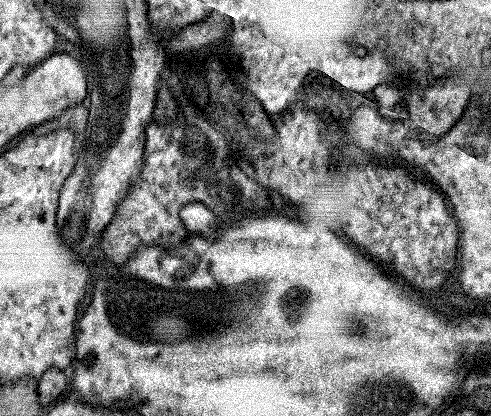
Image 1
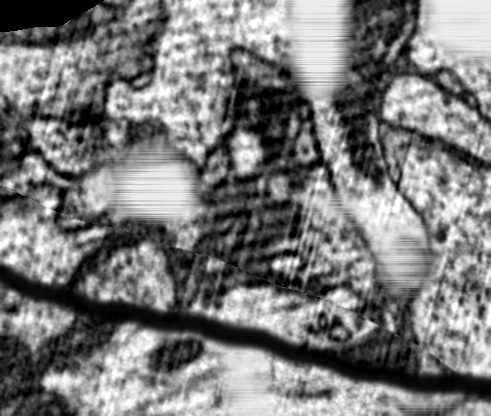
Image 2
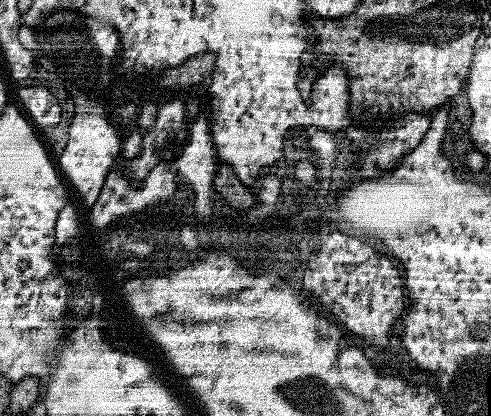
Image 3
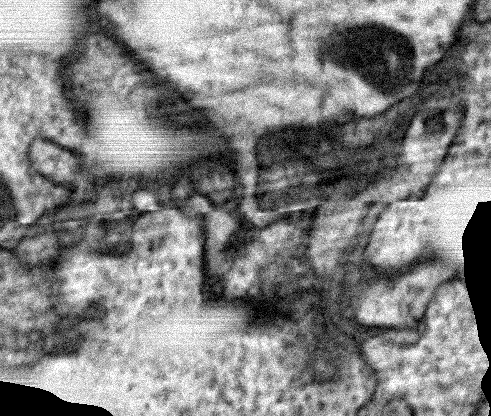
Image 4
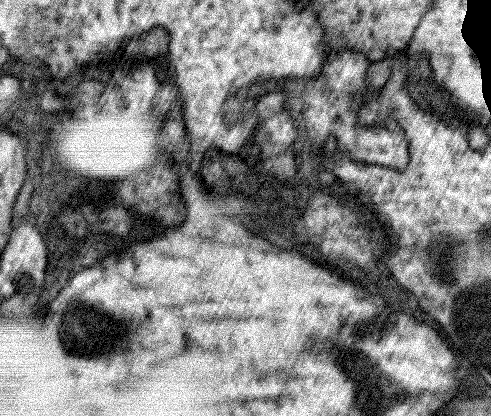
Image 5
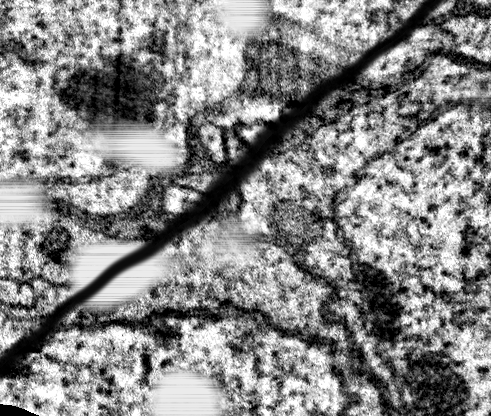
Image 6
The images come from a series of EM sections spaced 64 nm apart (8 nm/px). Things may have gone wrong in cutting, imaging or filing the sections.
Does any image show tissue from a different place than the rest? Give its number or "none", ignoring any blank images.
6

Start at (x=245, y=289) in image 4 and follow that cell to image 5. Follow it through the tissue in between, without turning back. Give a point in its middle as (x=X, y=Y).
(x=130, y=110)

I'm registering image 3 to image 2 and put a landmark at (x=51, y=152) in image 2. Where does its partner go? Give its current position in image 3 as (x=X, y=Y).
(x=399, y=154)

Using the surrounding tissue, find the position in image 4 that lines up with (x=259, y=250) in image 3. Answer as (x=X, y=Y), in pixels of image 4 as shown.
(x=203, y=131)

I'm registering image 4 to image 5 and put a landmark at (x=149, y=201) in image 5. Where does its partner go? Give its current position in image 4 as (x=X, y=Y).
(x=291, y=167)

